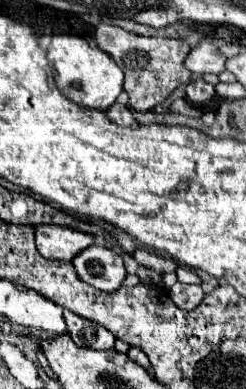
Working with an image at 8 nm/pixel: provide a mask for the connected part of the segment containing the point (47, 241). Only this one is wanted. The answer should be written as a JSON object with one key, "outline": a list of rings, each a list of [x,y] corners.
{"outline":[[[39,225],[39,227],[35,227],[35,241],[37,241],[37,249],[43,257],[57,259],[57,261],[71,261],[83,249],[93,245],[95,239],[87,233],[81,233],[71,227]]]}

